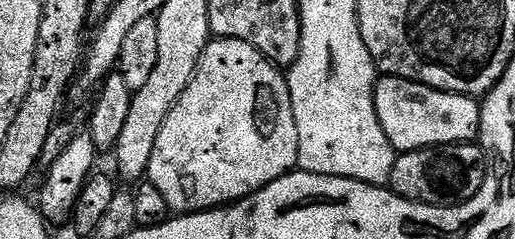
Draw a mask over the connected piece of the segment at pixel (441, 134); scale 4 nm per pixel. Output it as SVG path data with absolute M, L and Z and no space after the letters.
M395 75L379 78L374 84L374 100L376 101L376 117L380 117L380 125L384 125L384 133L388 133L388 141L392 141L395 152L419 151L425 147L439 147L445 143L469 143L477 136L482 109L477 98L469 95L457 95L451 91L437 91L414 79L401 79Z

